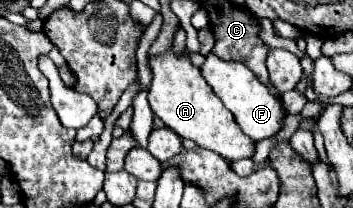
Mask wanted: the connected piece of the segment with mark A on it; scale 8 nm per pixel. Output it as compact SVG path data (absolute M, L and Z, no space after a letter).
M174 48L148 58L148 66L152 72L152 82L148 88L148 102L154 114L176 134L182 138L194 140L200 148L212 150L222 158L236 162L242 158L250 158L254 154L254 140L242 134L240 126L234 122L232 112L224 108L222 100L212 92L210 84L204 80L198 66L192 64L188 50L176 54Z

